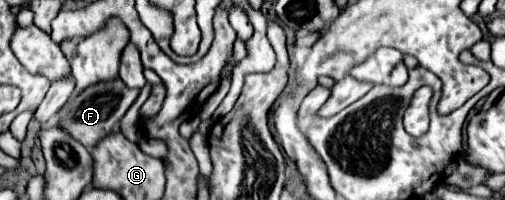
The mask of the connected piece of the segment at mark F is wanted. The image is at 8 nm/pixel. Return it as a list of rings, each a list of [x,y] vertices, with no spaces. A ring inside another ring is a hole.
[[[120,79],[98,83],[86,91],[82,91],[78,97],[70,99],[62,111],[60,111],[60,125],[72,133],[84,147],[92,149],[102,137],[108,137],[114,131],[114,125],[120,123],[124,113],[130,109],[134,99],[138,97],[138,89],[128,89]]]

